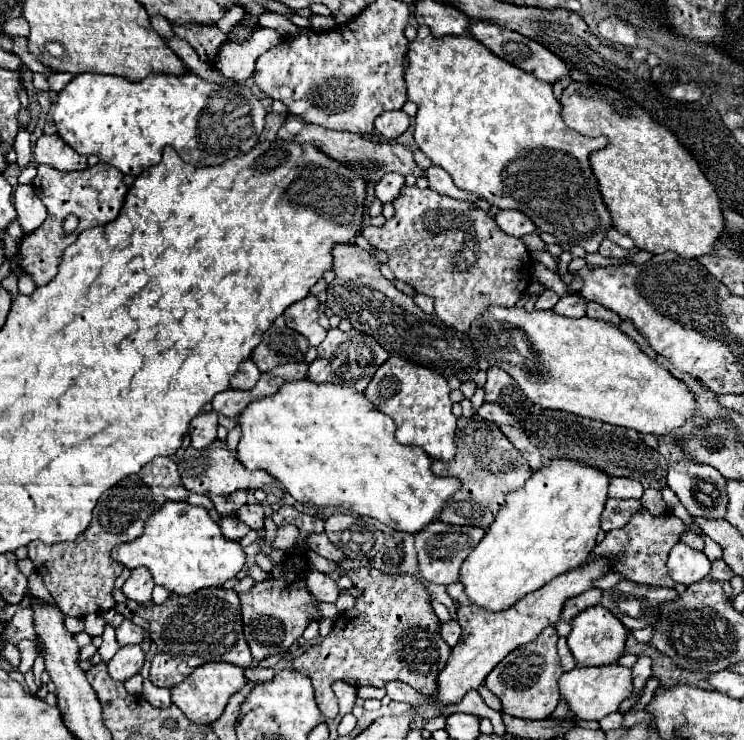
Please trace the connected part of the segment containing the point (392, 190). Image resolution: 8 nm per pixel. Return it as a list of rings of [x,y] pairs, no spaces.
[[[388,173],[382,177],[382,181],[376,183],[376,197],[382,203],[392,203],[400,195],[402,187],[404,187],[404,177],[400,177],[398,173]]]

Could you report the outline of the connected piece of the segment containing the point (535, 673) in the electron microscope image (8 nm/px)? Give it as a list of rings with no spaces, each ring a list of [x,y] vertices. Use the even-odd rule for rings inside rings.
[[[546,627],[532,643],[514,649],[490,671],[490,675],[486,677],[486,687],[502,701],[502,713],[530,721],[548,719],[552,715],[560,701],[558,679],[564,675],[556,641],[556,629]]]

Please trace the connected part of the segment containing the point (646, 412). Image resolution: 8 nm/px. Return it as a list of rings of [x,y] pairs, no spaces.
[[[490,305],[470,325],[468,337],[472,339],[480,359],[488,361],[490,367],[504,369],[520,385],[524,395],[542,409],[558,409],[652,435],[666,435],[676,431],[684,425],[684,421],[692,417],[692,411],[696,409],[696,401],[682,381],[674,379],[660,363],[642,353],[638,343],[634,343],[626,333],[606,321],[590,317],[562,317],[552,309],[534,309],[528,313],[520,307]]]

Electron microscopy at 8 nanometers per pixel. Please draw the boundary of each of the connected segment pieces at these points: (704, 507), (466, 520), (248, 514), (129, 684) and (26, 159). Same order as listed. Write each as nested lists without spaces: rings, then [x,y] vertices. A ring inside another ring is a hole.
[[[678,461],[668,465],[668,485],[686,507],[690,517],[708,517],[708,519],[722,519],[726,515],[726,479],[710,465],[698,465],[688,461]]]
[[[460,417],[456,429],[456,445],[458,453],[450,463],[432,461],[432,473],[438,477],[456,477],[460,479],[460,489],[452,495],[454,503],[448,503],[444,513],[440,513],[438,521],[456,523],[456,525],[476,525],[488,529],[496,519],[498,509],[504,507],[506,493],[524,485],[524,481],[532,475],[532,469],[522,459],[522,455],[514,449],[512,443],[502,435],[496,423],[484,421],[480,417]]]
[[[254,503],[254,505],[244,505],[234,513],[242,523],[246,523],[250,529],[262,529],[264,527],[264,509]]]
[[[138,673],[126,680],[123,684],[130,695],[140,695],[142,692],[143,678]]]
[[[20,129],[14,141],[14,151],[18,153],[16,165],[18,167],[26,167],[32,163],[32,145],[30,145],[30,135],[26,129]]]

